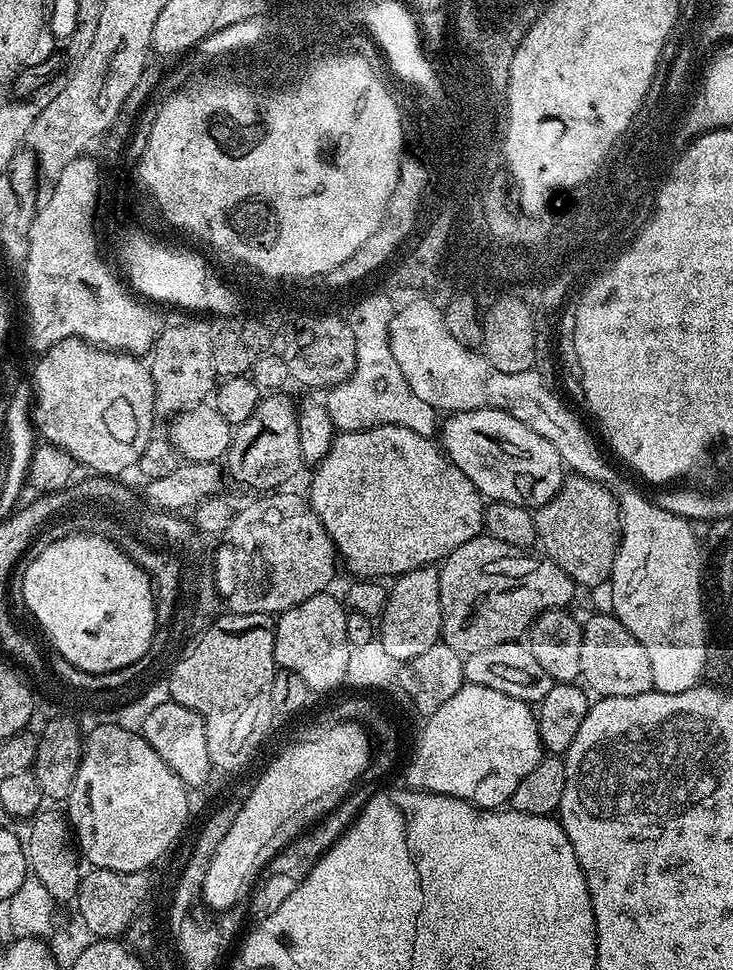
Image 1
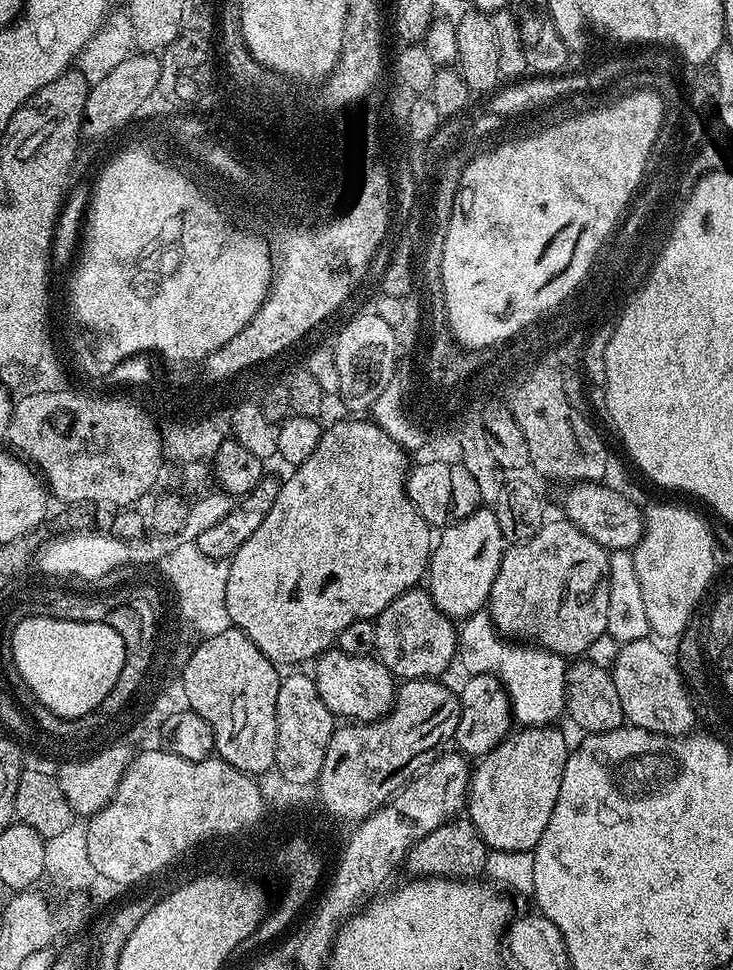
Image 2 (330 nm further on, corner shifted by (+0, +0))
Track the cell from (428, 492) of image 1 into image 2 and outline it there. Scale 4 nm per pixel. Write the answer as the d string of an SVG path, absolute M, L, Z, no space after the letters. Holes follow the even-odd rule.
M347 418L321 431L320 441L318 447L314 449L314 454L310 454L306 462L295 465L289 471L292 473L289 474L288 481L285 479L281 483L278 498L274 498L274 506L270 506L270 514L262 518L262 526L258 526L258 530L254 530L254 534L250 534L250 538L246 538L246 542L242 542L240 549L230 558L225 602L231 627L246 633L254 642L254 646L258 646L258 650L262 650L262 654L266 654L266 658L270 658L277 666L285 666L284 664L300 666L303 660L315 661L323 652L327 652L335 645L338 634L342 634L342 630L346 630L350 622L372 620L379 616L382 610L386 610L386 606L390 606L394 598L417 587L425 579L428 562L432 559L434 529L424 521L422 514L418 514L414 502L410 502L408 497L406 481L410 471L409 453L377 423L371 419L368 419L369 421L360 419L364 418Z

